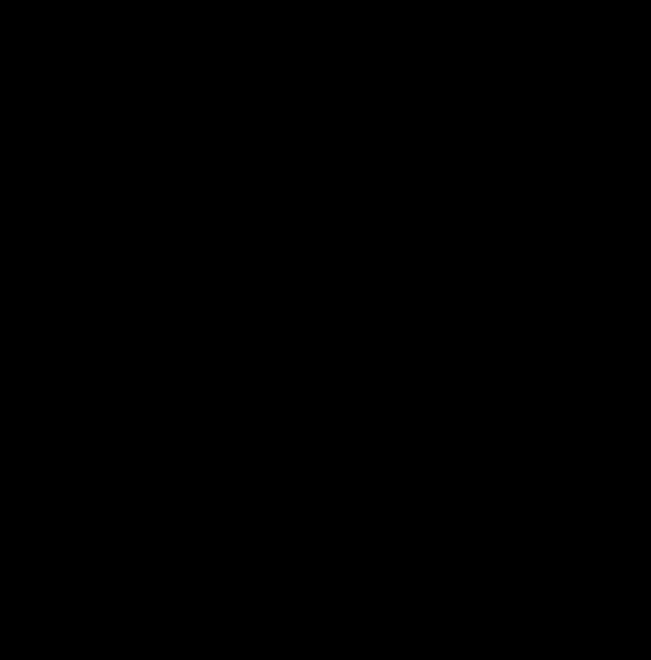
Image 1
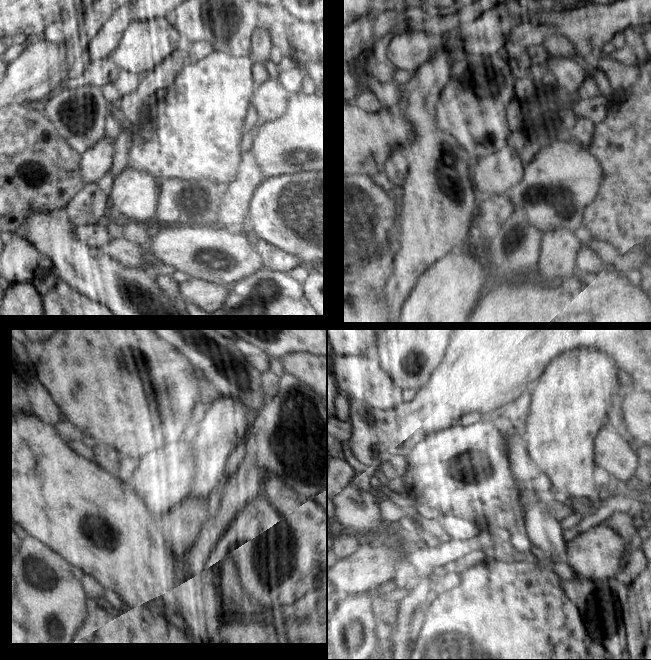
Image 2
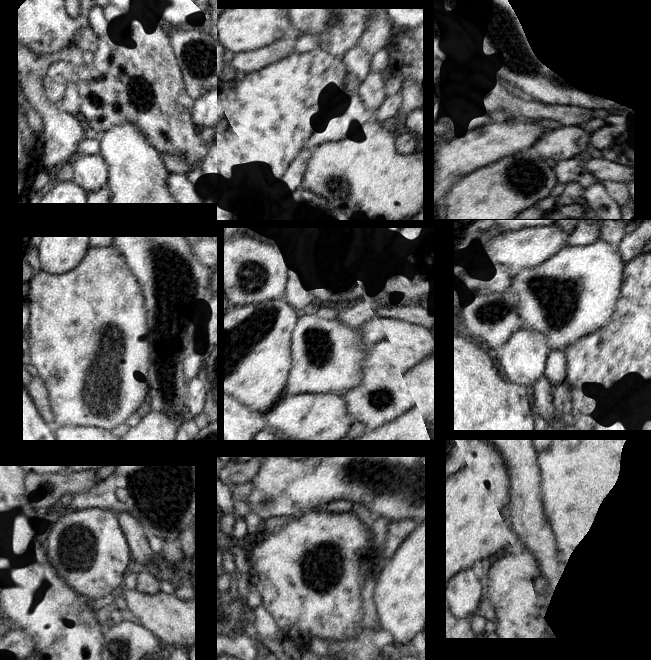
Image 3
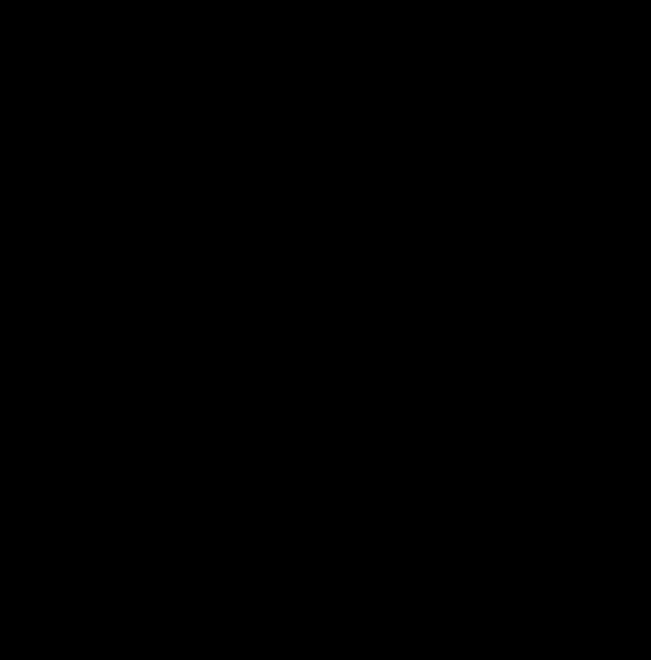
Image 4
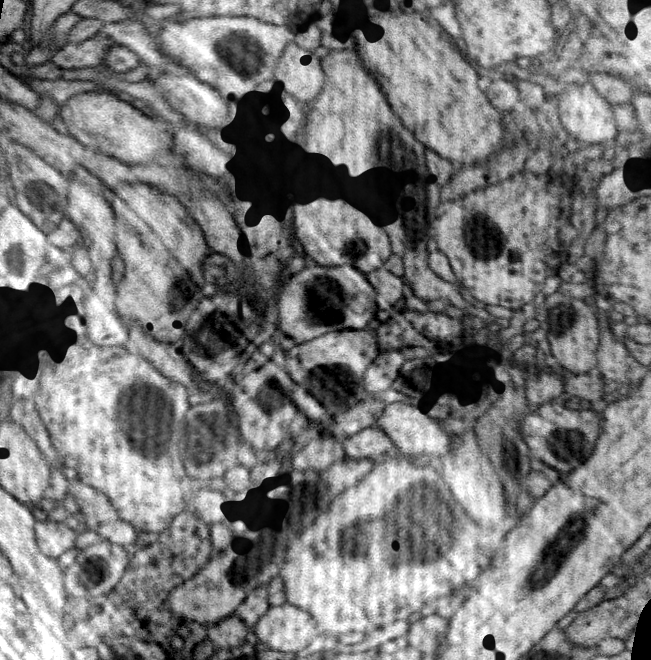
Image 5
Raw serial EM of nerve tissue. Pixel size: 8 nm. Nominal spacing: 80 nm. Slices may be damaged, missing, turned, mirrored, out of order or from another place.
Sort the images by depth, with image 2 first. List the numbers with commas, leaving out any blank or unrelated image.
2, 3, 5

